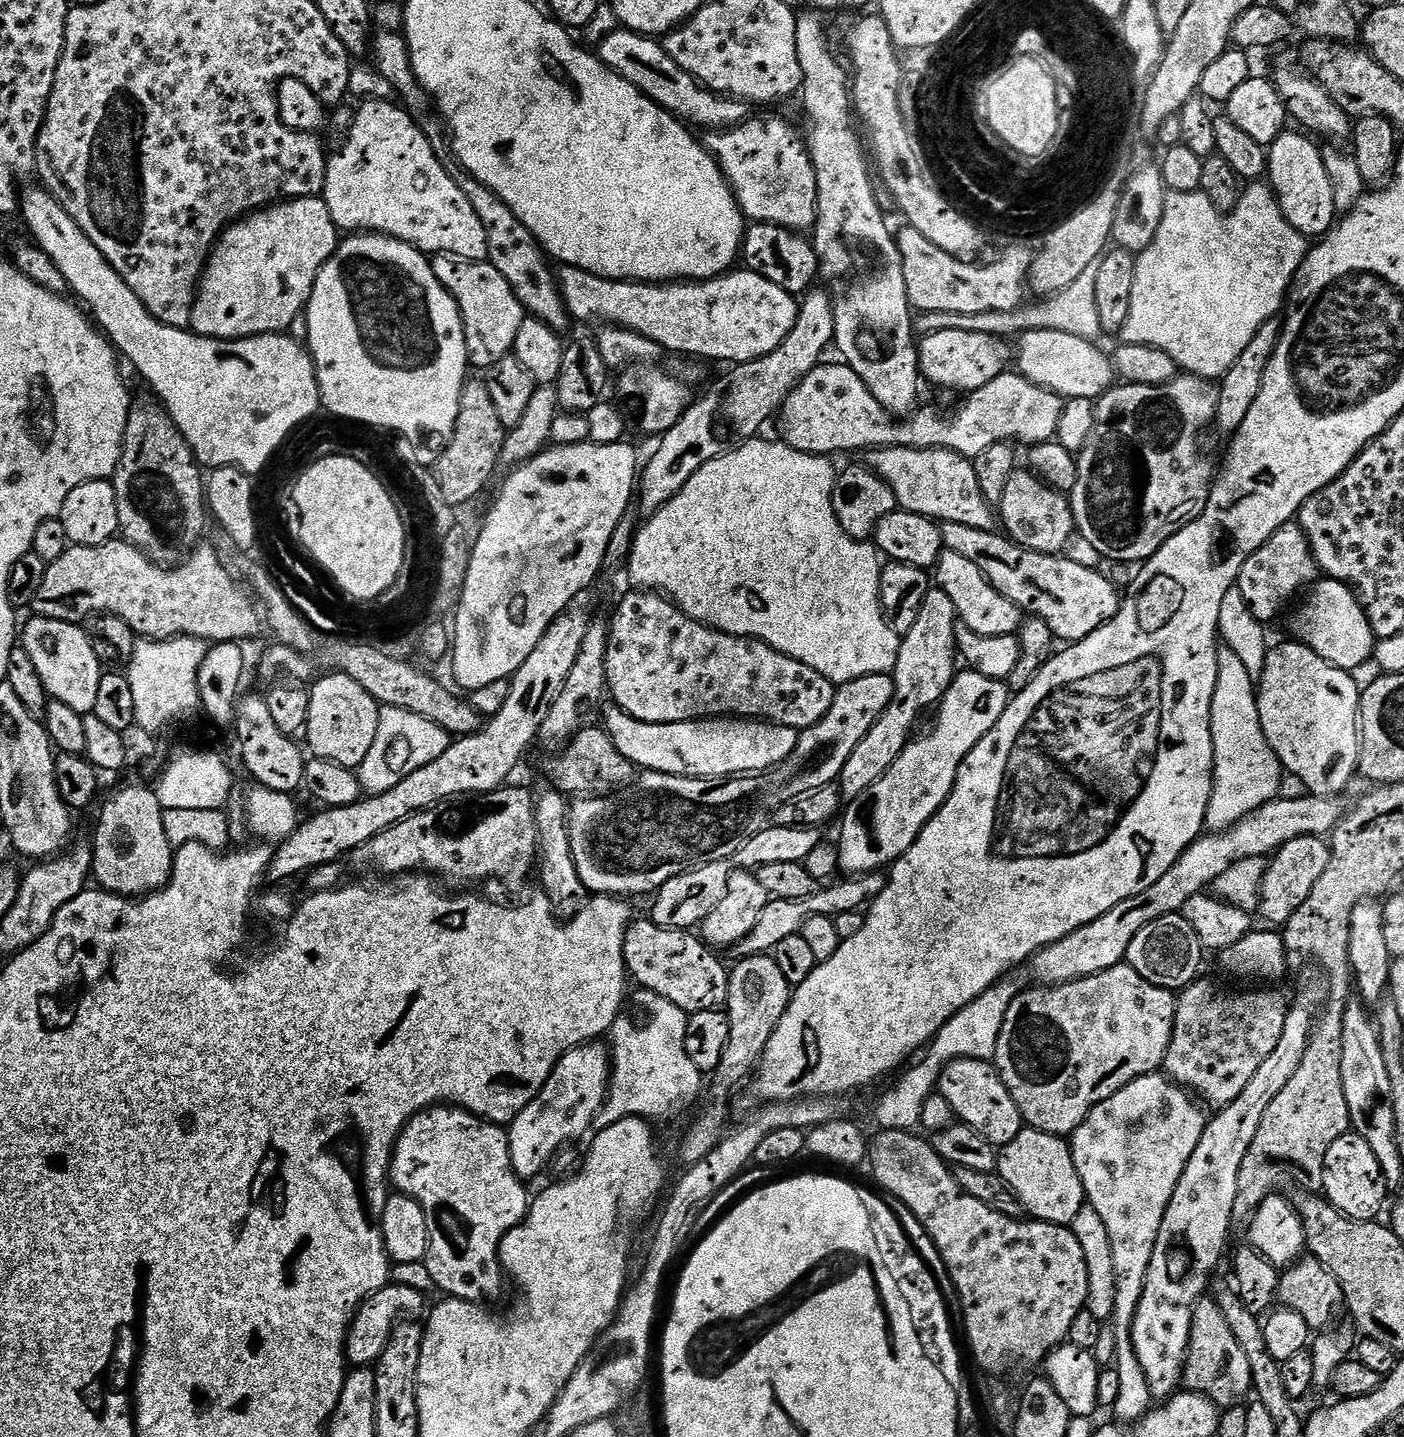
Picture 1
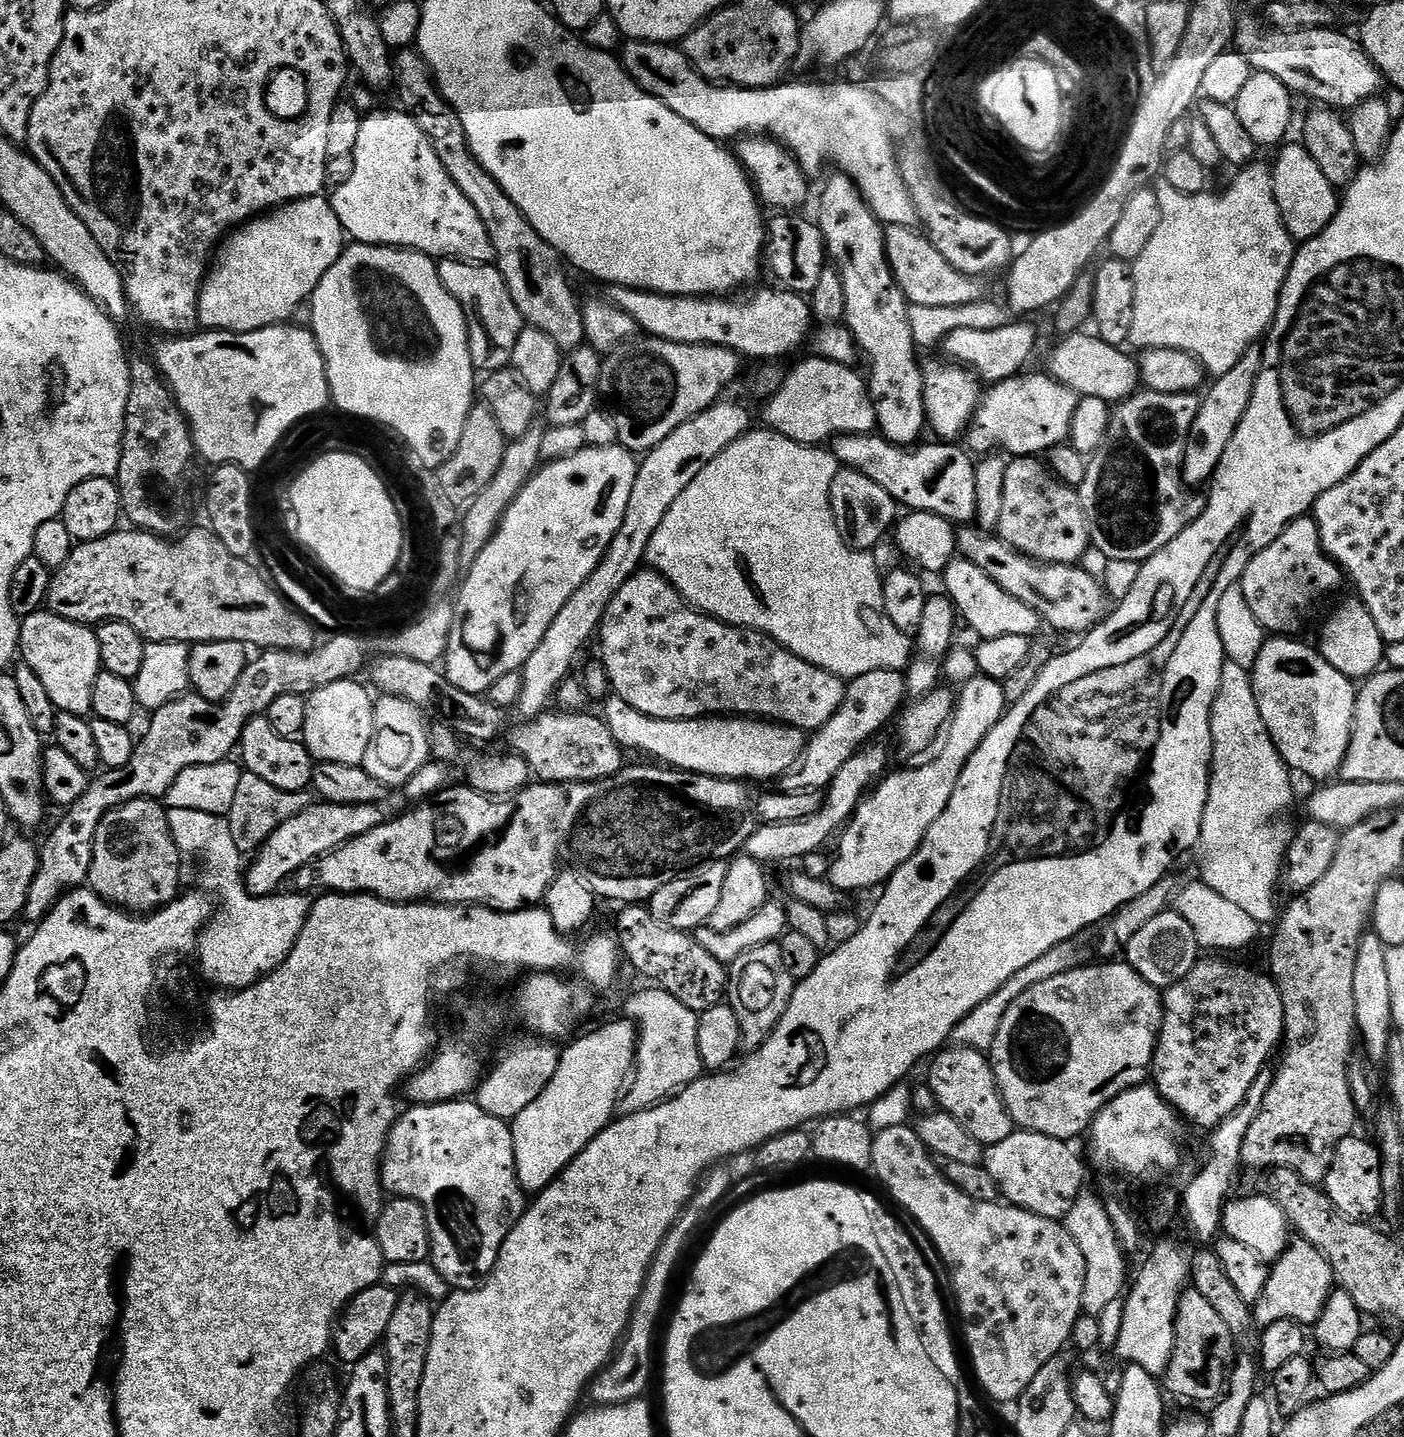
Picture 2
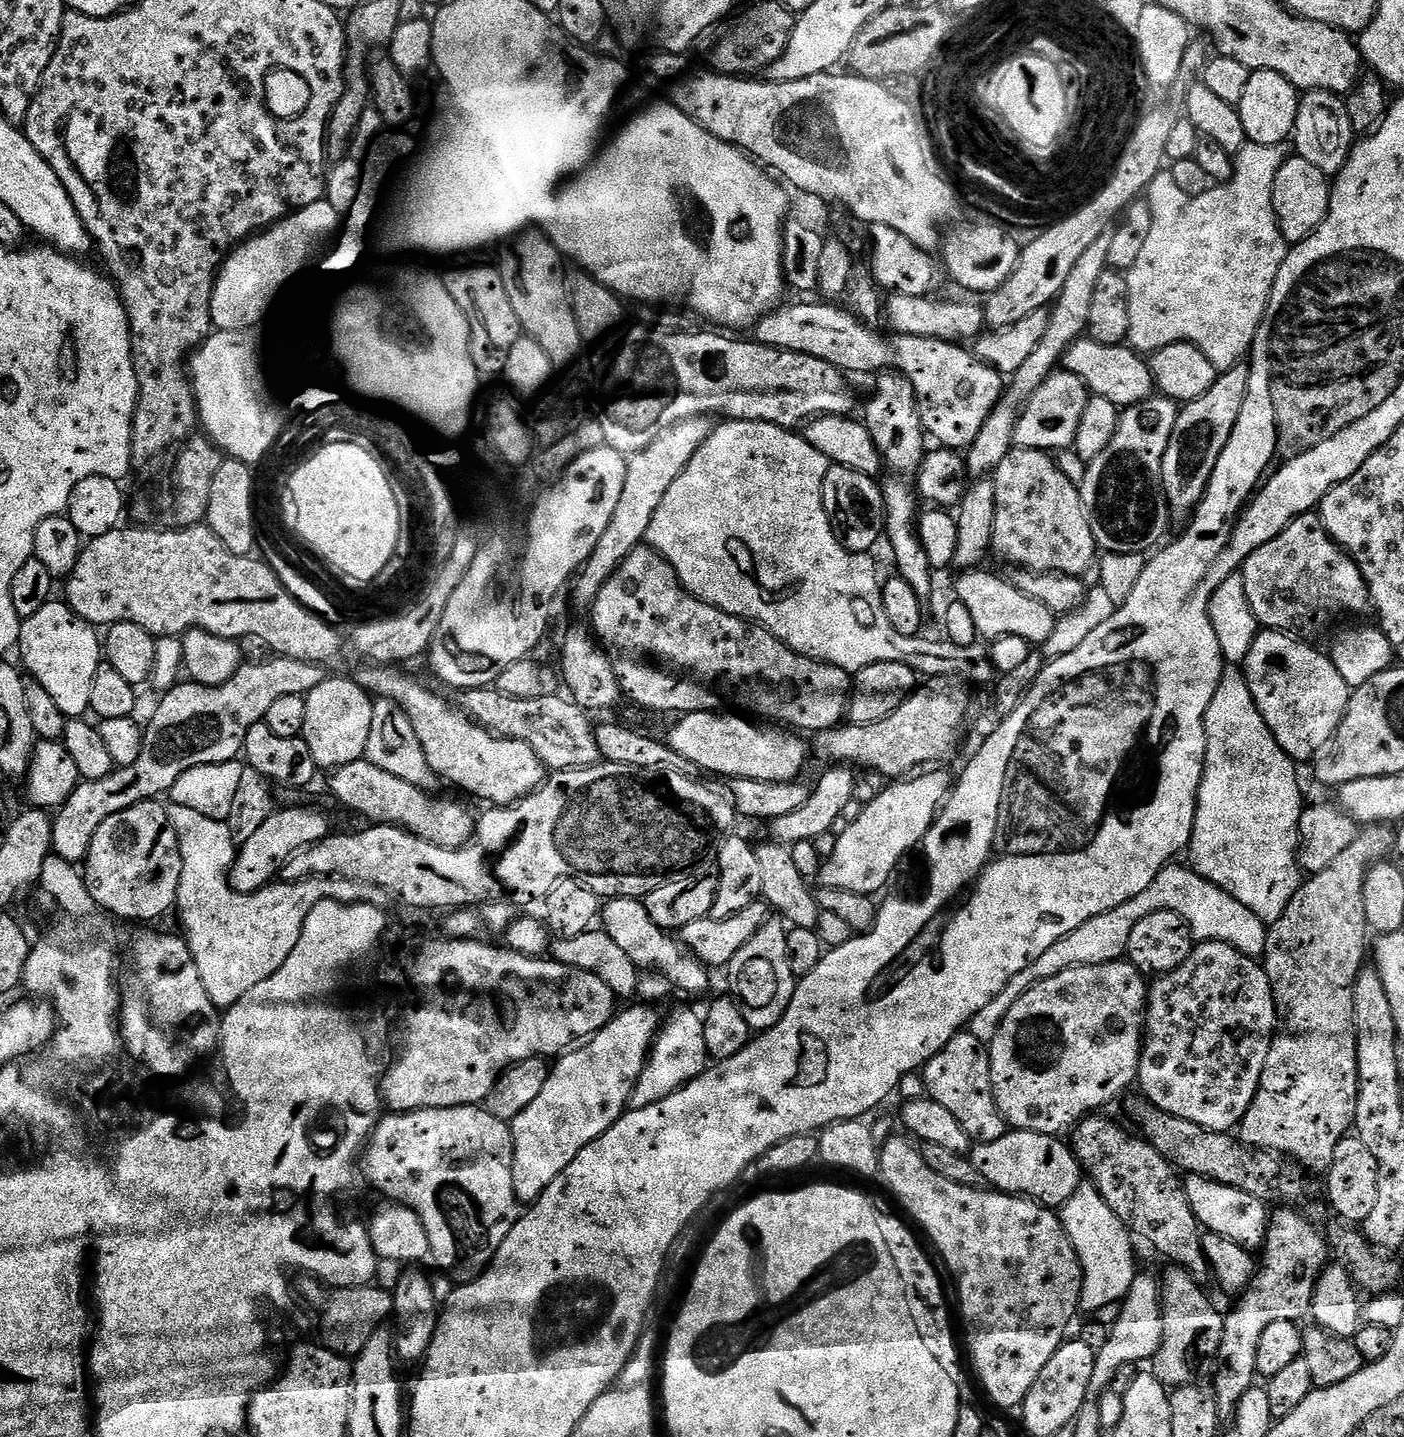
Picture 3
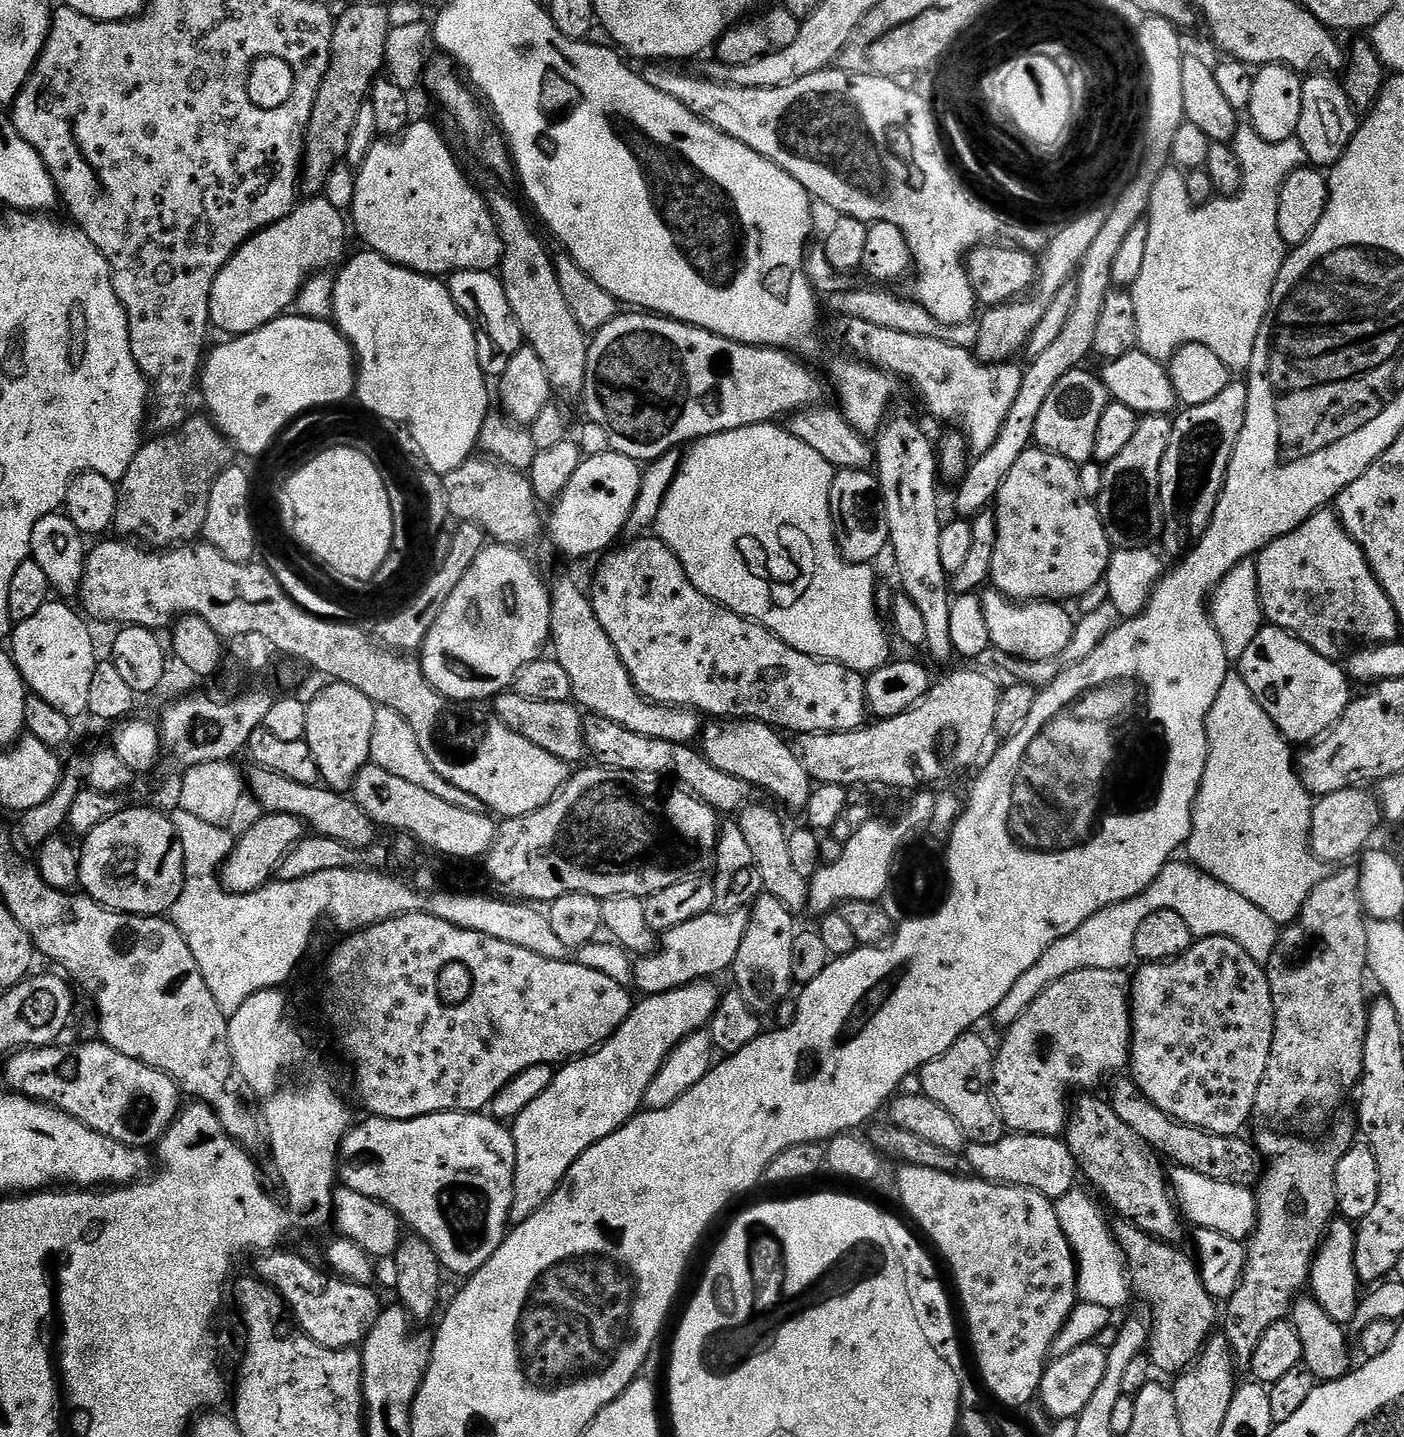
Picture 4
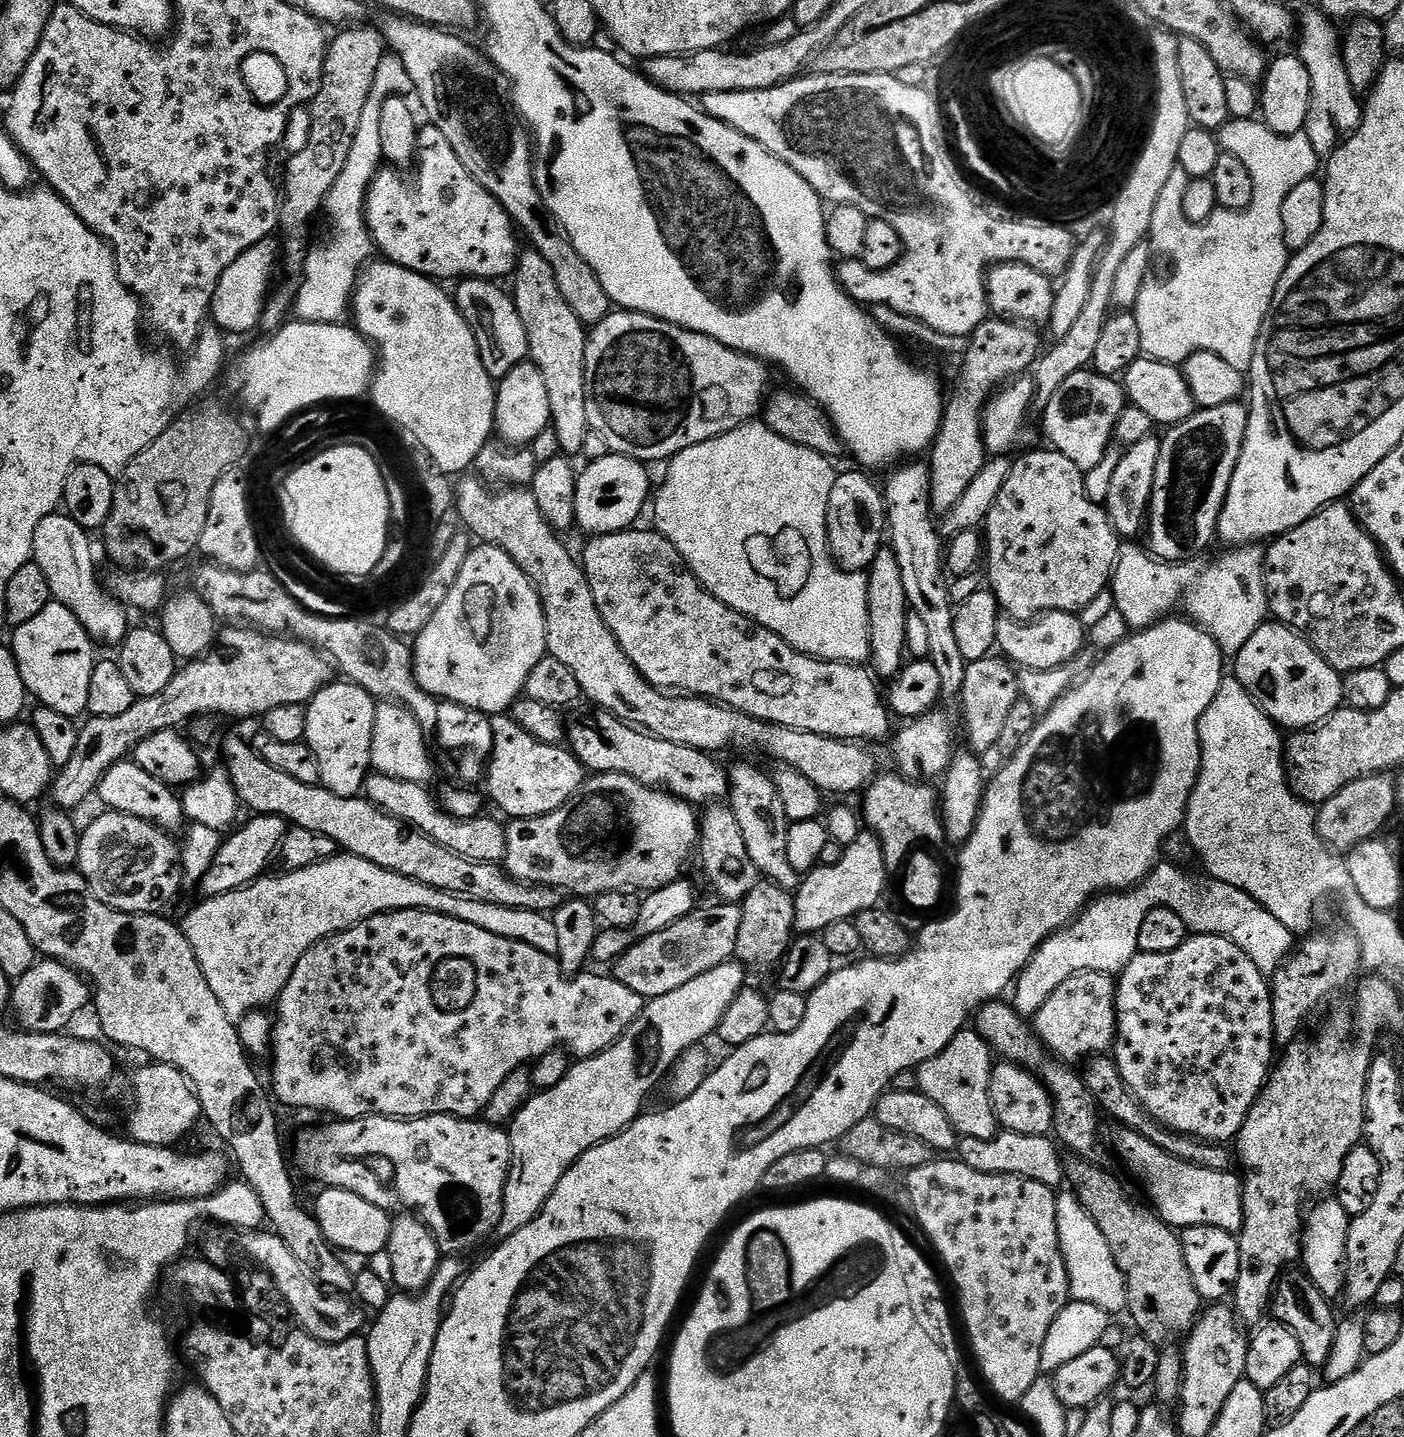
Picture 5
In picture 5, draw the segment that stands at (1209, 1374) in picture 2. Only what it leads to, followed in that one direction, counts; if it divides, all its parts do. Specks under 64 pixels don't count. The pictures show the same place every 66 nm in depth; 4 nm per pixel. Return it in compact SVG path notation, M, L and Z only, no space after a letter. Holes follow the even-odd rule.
M1076 1158L1071 1162L1073 1164L1069 1163L1066 1168L1067 1183L1082 1202L1086 1214L1090 1214L1098 1230L1102 1230L1106 1242L1110 1242L1110 1254L1114 1254L1114 1262L1118 1262L1118 1270L1122 1270L1124 1275L1124 1285L1128 1291L1126 1312L1127 1315L1132 1315L1132 1320L1136 1323L1135 1331L1158 1346L1168 1346L1164 1344L1187 1337L1201 1314L1202 1301L1194 1286L1194 1278L1190 1278L1190 1270L1186 1267L1186 1254L1182 1254L1182 1242L1177 1229L1165 1224L1149 1207L1135 1208L1131 1198L1124 1193L1123 1186L1114 1177L1103 1172L1099 1163L1083 1158Z

